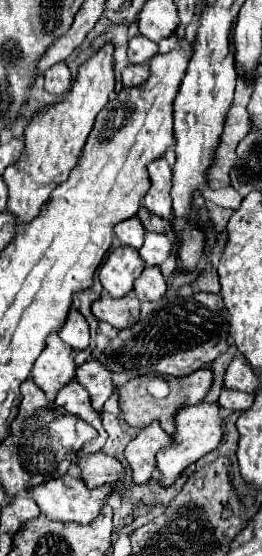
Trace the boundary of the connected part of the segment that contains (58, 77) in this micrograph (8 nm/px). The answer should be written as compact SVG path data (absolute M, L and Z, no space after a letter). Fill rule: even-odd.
M57 63L45 71L45 89L51 95L63 97L71 87L71 73L65 63Z

